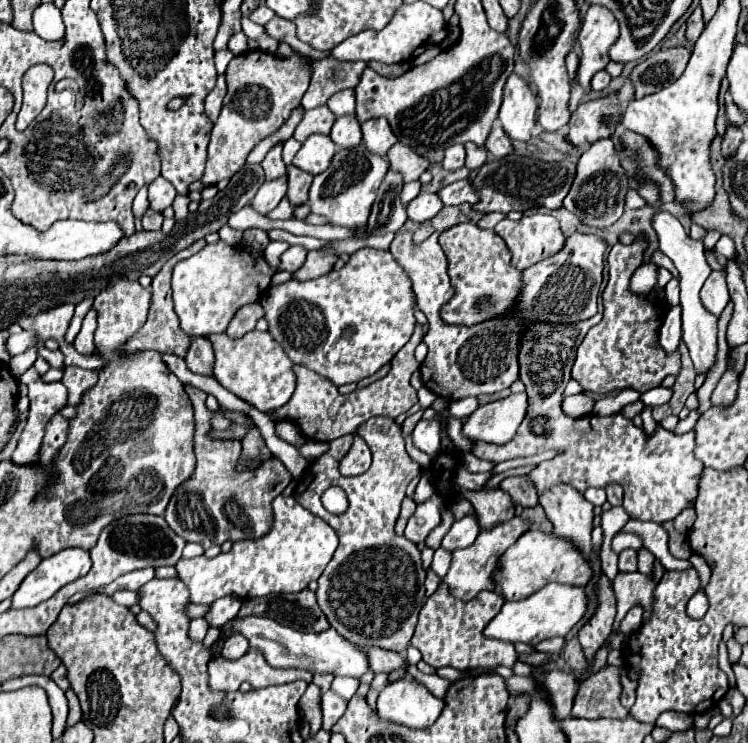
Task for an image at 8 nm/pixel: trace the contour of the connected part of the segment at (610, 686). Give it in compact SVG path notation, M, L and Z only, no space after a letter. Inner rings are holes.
M605 667L595 675L579 683L573 717L599 719L599 717L627 717L627 709L621 705L621 667Z

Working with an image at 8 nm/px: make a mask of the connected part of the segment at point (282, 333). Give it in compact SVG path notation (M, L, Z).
M365 247L355 251L339 271L329 271L311 281L287 281L277 287L269 287L261 305L269 323L271 337L285 349L293 363L301 363L331 383L345 385L357 383L363 377L373 375L379 367L391 361L391 357L409 341L415 317L413 317L413 291L405 271L395 263L391 252Z

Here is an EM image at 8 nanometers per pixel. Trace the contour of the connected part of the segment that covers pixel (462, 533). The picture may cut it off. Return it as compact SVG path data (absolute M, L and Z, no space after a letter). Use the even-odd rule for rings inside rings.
M467 515L459 521L453 523L453 527L449 529L449 533L443 537L441 541L441 547L445 551L455 551L455 549L463 549L463 547L469 547L479 535L479 525L477 525L477 519L475 515Z

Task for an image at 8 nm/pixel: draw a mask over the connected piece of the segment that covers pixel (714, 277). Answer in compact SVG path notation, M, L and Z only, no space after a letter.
M711 271L707 277L703 289L701 289L701 301L713 315L721 315L725 305L729 303L729 291L725 283L725 271Z

